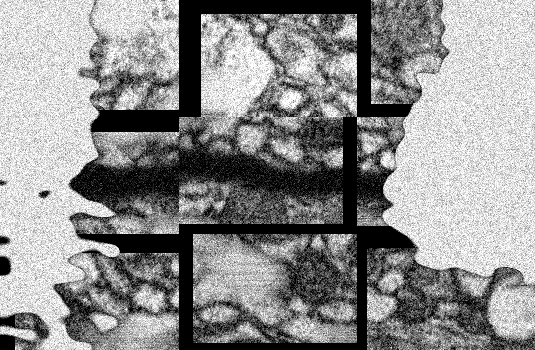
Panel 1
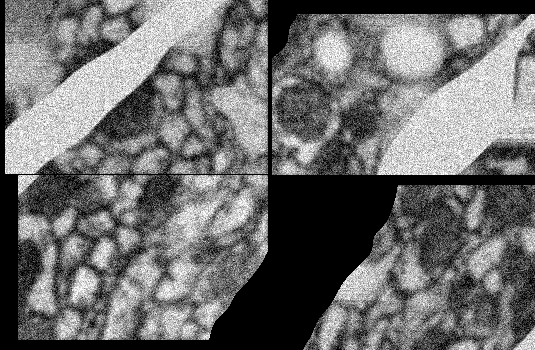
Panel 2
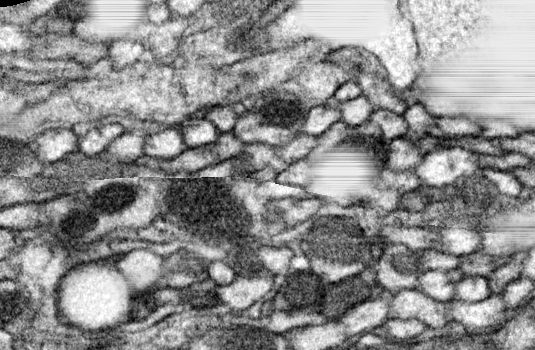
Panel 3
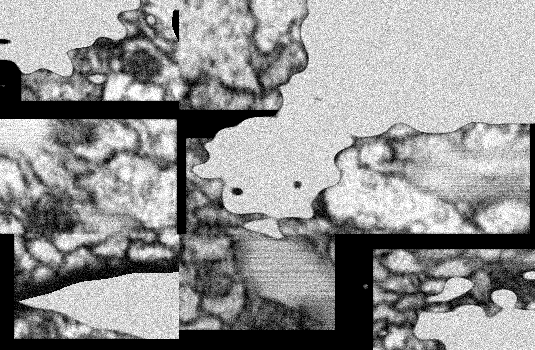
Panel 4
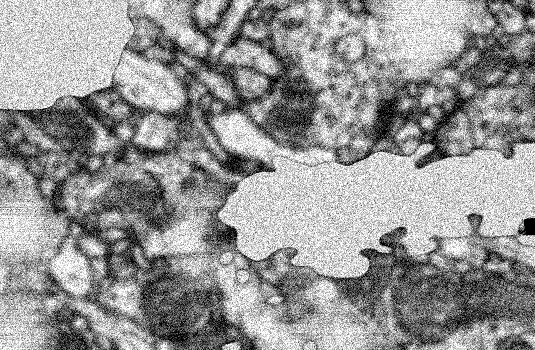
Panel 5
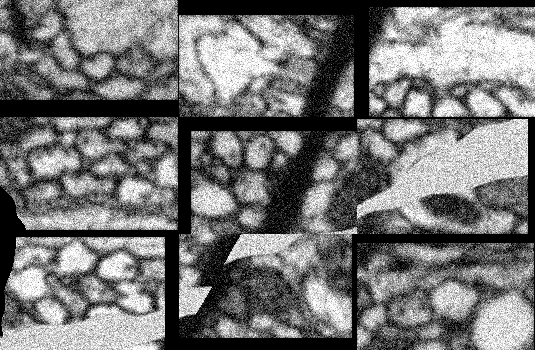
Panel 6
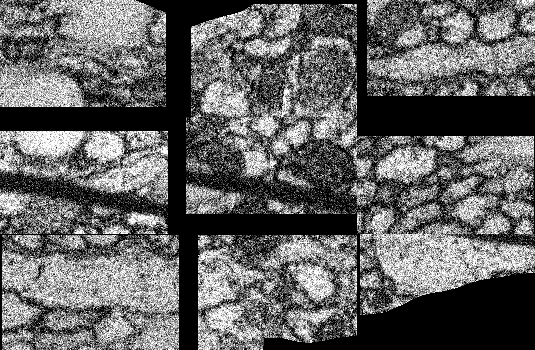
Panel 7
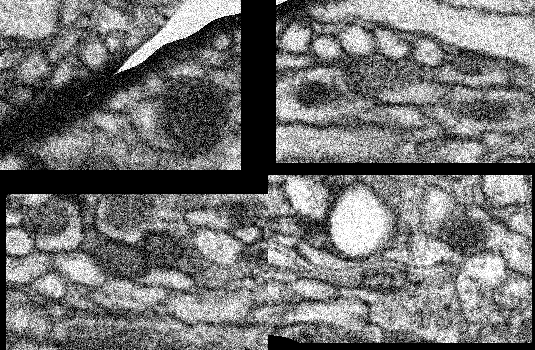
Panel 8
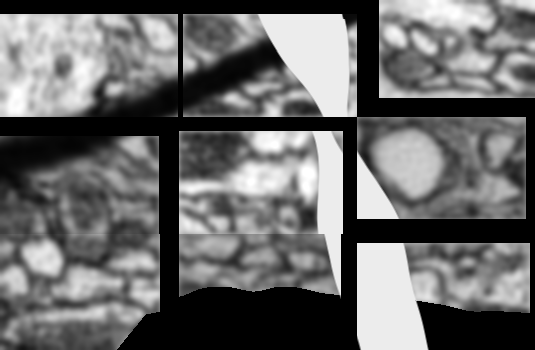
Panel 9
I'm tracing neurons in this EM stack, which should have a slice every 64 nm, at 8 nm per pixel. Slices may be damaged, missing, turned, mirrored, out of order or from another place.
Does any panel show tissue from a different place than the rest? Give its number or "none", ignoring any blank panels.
5

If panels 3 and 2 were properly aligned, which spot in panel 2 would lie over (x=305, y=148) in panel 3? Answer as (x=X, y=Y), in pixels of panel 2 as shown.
(x=120, y=158)

